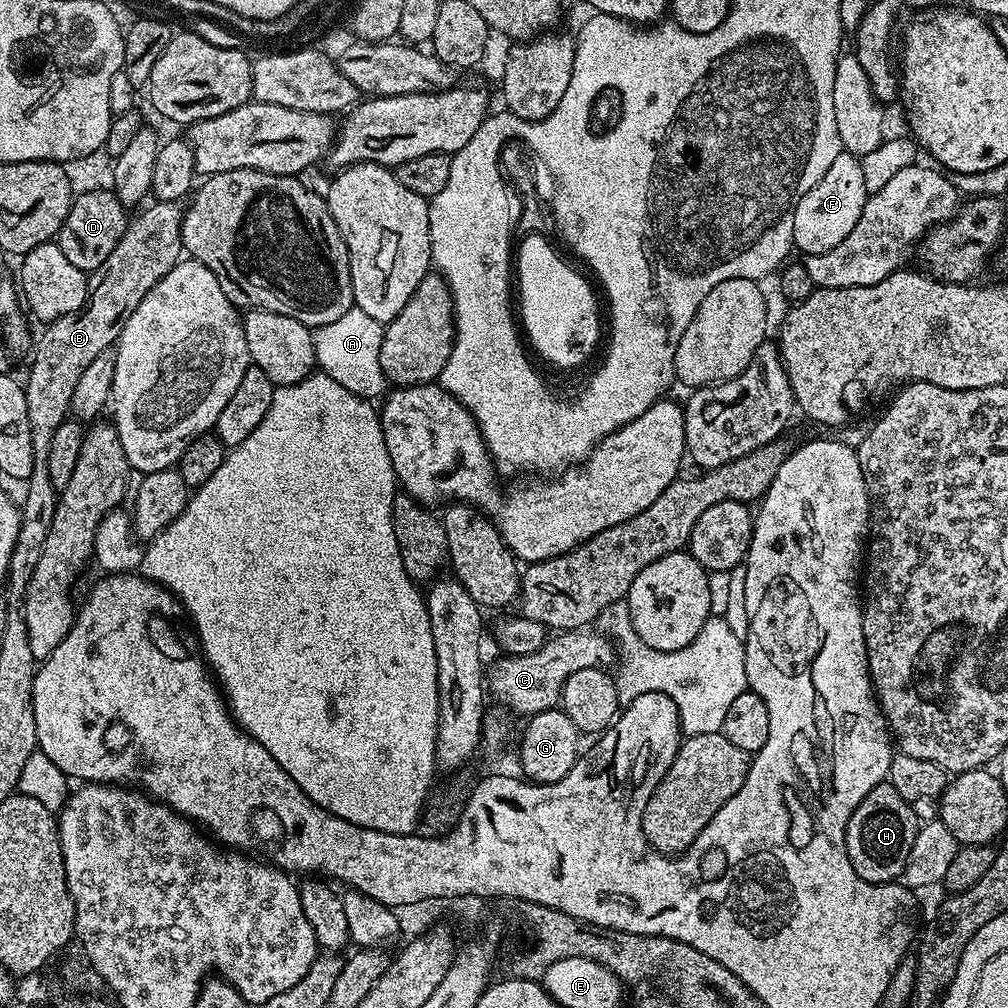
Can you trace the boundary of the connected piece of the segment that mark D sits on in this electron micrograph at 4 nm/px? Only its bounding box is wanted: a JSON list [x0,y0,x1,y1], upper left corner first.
[58,190,130,274]

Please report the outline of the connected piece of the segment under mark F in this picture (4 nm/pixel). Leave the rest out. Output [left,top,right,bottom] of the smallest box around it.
[793,150,869,256]

